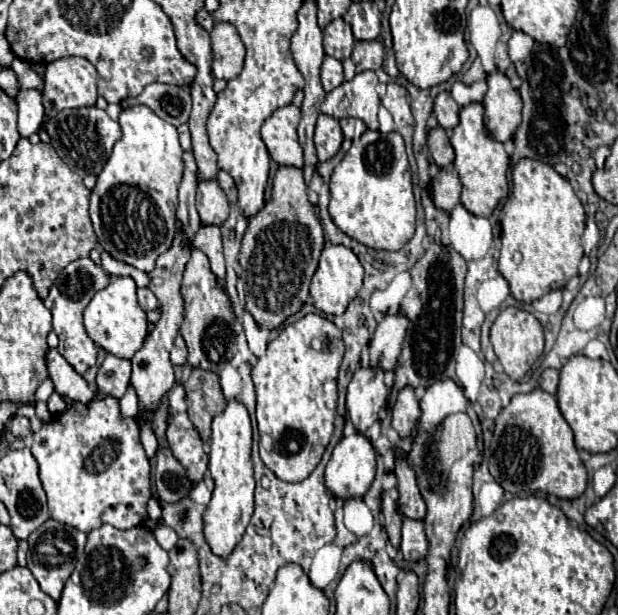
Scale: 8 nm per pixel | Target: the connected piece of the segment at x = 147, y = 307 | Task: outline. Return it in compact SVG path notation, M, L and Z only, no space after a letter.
M138 289L138 303L146 313L158 307L158 301L150 289Z

